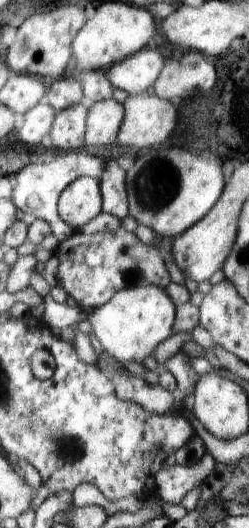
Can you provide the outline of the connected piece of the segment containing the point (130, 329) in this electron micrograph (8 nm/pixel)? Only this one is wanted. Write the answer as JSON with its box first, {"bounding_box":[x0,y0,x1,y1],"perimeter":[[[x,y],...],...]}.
{"bounding_box":[89,283,175,365],"perimeter":[[[143,283],[117,293],[107,305],[93,312],[89,320],[108,355],[117,364],[129,365],[133,361],[142,363],[171,337],[175,304],[164,289]]]}

